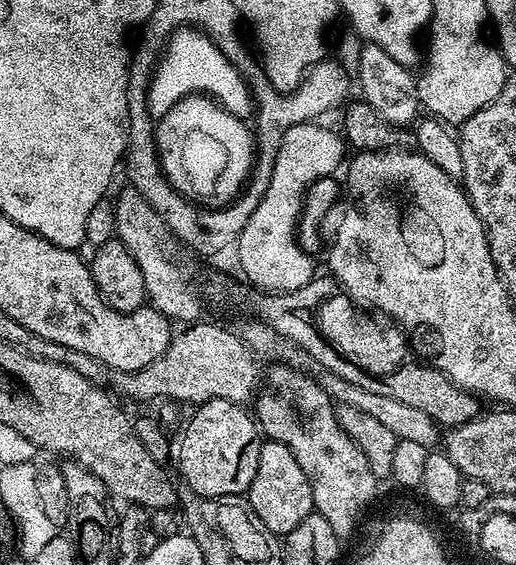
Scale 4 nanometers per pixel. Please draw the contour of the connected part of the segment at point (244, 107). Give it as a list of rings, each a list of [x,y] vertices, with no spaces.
[[[195,26],[176,28],[171,35],[155,73],[151,75],[151,85],[147,91],[147,109],[152,118],[168,114],[171,107],[185,96],[202,94],[212,98],[229,114],[244,122],[256,115],[257,105],[252,97],[247,81],[225,54],[211,40],[206,32]]]

